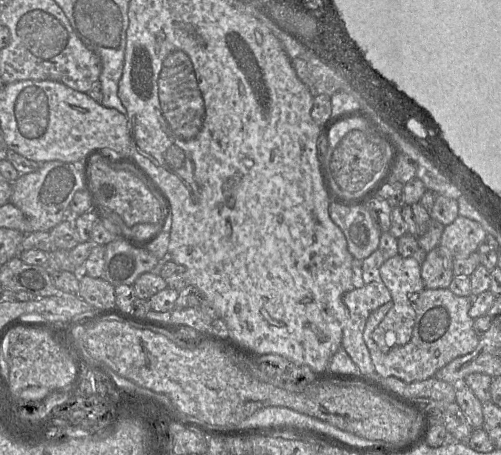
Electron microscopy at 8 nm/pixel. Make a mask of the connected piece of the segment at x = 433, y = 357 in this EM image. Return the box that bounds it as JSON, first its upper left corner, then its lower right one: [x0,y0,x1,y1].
[363,288,480,383]

